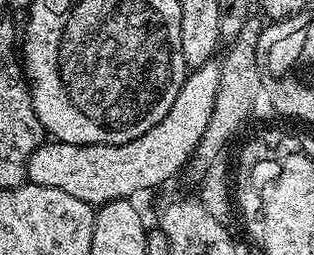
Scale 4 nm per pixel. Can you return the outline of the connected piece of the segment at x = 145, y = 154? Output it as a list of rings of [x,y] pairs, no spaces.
[[[217,63],[201,64],[187,75],[172,110],[140,138],[123,144],[63,144],[44,142],[26,163],[29,183],[59,188],[91,206],[113,200],[130,200],[145,188],[158,188],[170,180],[197,153],[208,130],[218,97],[222,69]]]

